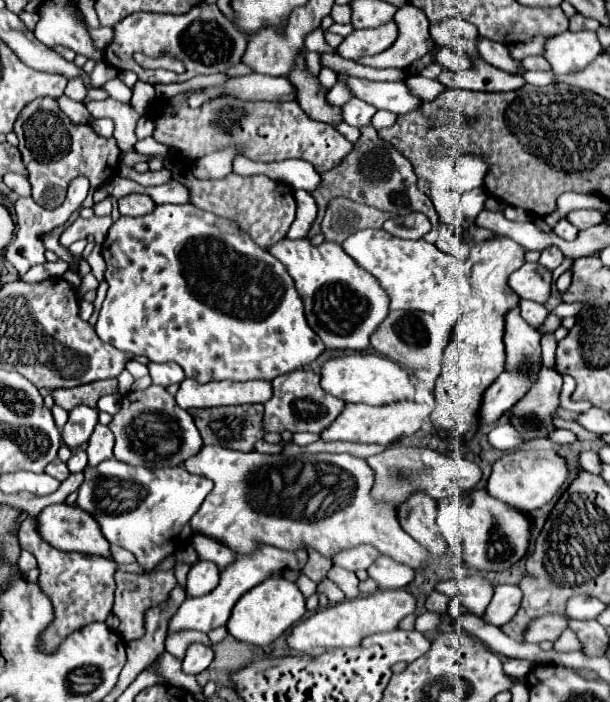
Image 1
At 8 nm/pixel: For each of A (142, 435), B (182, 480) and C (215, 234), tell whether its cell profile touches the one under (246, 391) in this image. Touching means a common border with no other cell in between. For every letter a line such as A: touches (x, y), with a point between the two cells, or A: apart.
A: touches (178, 404)
B: apart
C: touches (228, 380)

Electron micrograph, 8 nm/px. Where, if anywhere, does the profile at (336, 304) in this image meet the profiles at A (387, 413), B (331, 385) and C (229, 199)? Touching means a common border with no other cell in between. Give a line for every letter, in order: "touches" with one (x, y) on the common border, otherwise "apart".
A: apart
B: touches (361, 351)
C: touches (276, 241)

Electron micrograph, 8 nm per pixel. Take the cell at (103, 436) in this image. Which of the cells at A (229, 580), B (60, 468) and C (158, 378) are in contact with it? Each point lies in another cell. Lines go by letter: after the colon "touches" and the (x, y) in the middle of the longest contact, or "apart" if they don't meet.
A: apart
B: apart
C: apart

